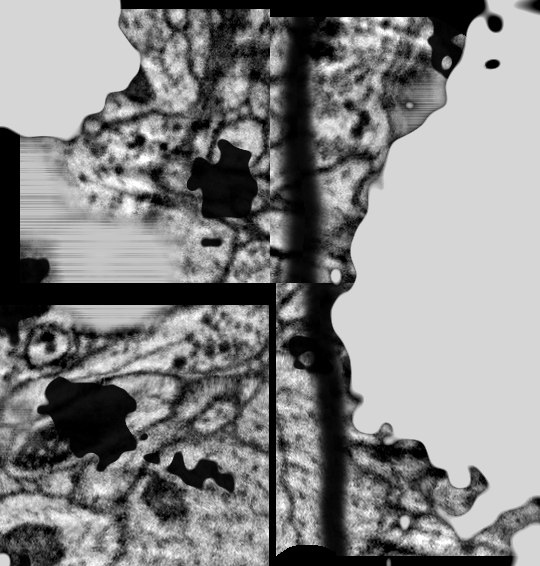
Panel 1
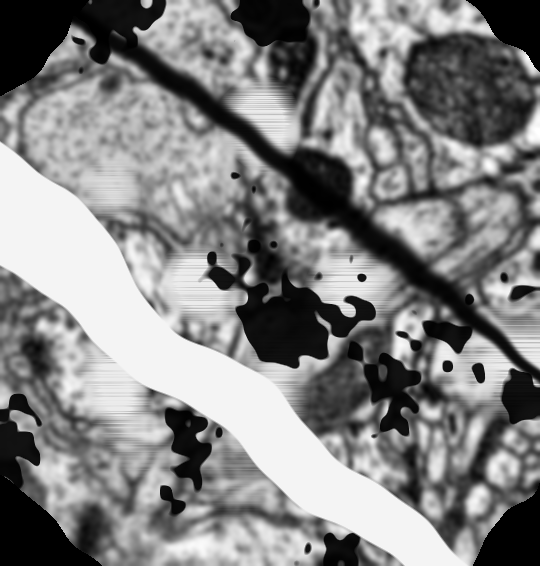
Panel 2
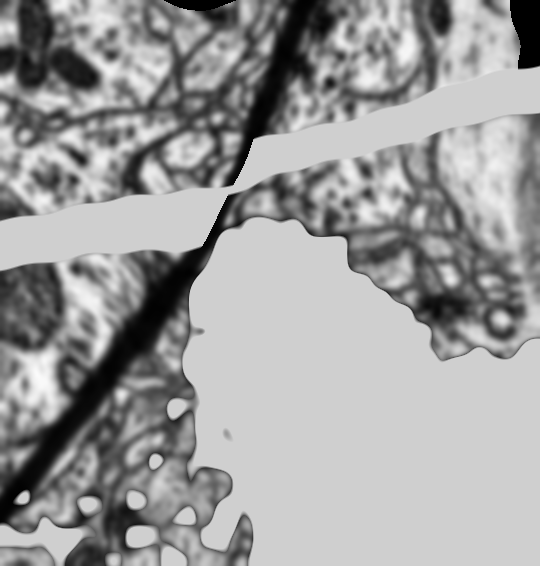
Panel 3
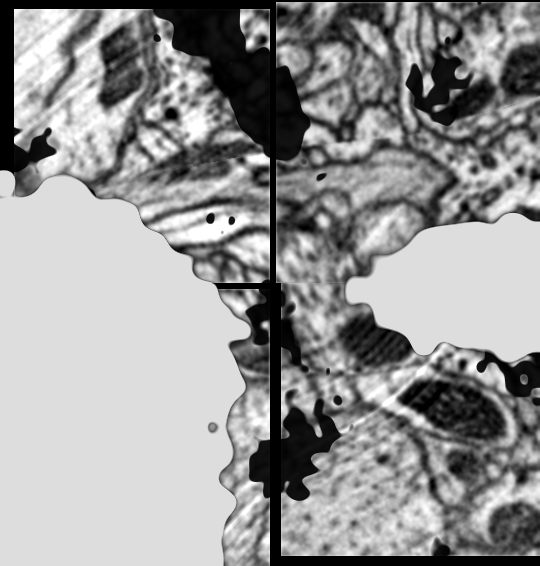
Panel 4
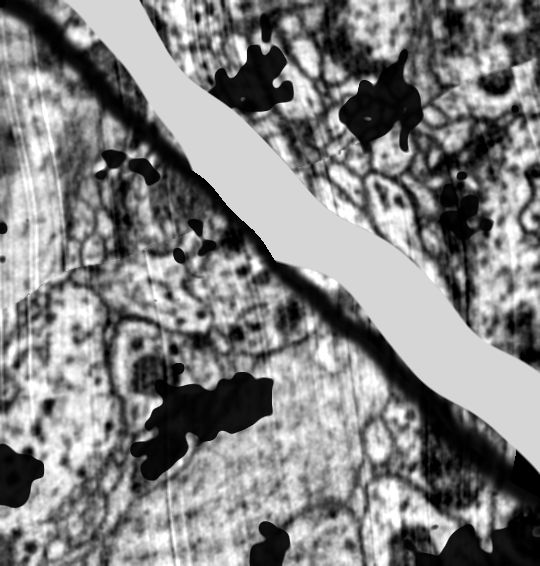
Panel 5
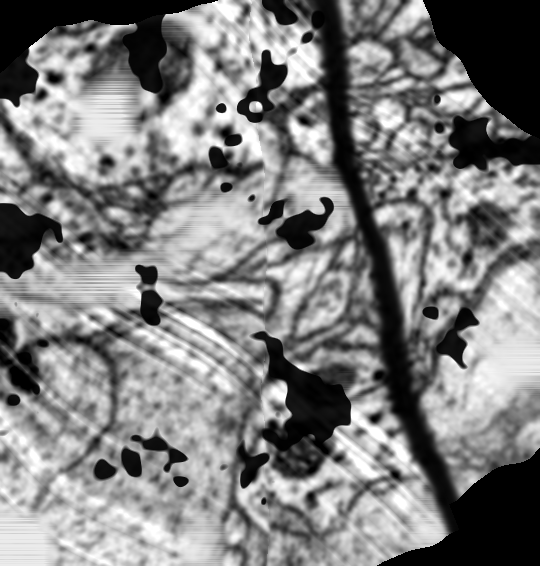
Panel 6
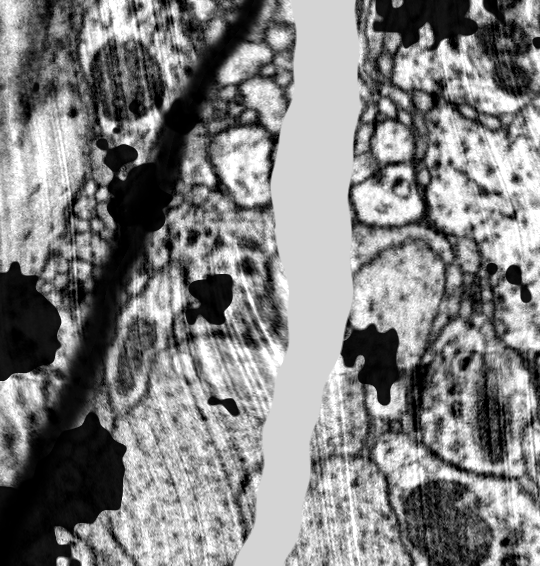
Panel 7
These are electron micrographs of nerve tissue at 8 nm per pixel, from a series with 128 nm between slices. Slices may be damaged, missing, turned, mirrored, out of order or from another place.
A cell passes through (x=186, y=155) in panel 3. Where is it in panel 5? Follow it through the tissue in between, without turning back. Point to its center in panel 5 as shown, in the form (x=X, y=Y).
(x=394, y=148)

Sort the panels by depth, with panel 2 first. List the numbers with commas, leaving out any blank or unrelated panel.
2, 4, 1, 3, 6, 7, 5

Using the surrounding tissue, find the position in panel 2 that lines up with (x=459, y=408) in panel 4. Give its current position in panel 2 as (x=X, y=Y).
(x=294, y=56)

